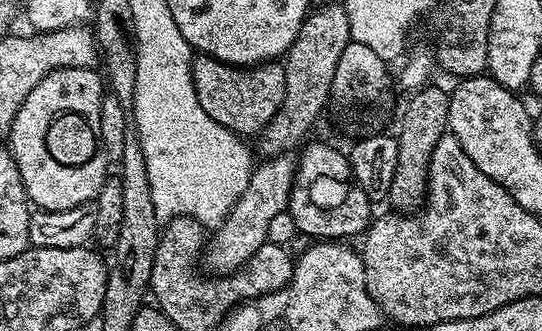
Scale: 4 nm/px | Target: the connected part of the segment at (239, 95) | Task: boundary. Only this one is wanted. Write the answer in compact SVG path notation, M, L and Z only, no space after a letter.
M199 55L191 68L201 109L205 109L213 121L240 137L258 136L269 125L269 121L273 121L277 109L283 103L287 86L282 62L268 61L248 68L232 67L208 55Z

